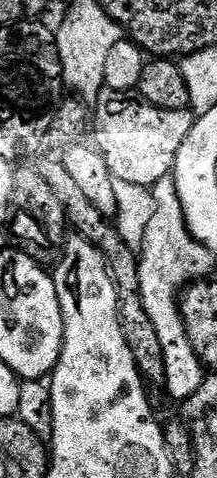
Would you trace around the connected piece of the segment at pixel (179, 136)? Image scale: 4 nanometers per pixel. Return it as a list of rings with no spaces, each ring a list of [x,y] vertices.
[[[106,88],[99,93],[98,100],[93,103],[93,128],[95,132],[99,132],[97,145],[105,156],[105,164],[109,164],[109,172],[117,182],[148,188],[155,186],[157,180],[168,177],[174,171],[177,152],[181,152],[181,144],[185,144],[185,136],[189,136],[189,132],[194,128],[195,119],[196,115],[190,109],[162,110],[144,102],[138,96]]]

